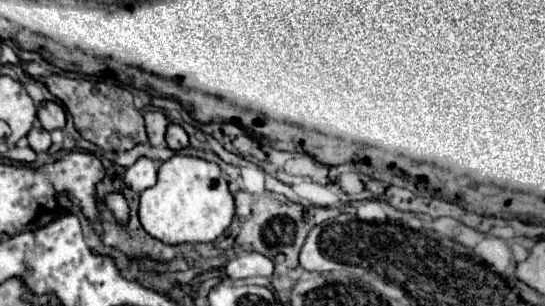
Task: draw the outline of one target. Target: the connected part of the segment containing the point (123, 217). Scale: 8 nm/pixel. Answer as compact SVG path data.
M114 193L114 195L108 195L106 197L106 203L108 203L108 207L110 207L110 211L114 213L114 217L118 219L118 221L128 221L128 203L126 203L126 199L120 195L120 193Z

